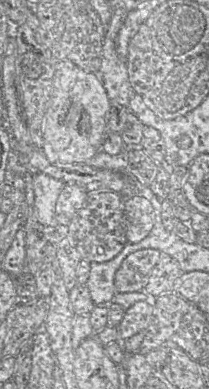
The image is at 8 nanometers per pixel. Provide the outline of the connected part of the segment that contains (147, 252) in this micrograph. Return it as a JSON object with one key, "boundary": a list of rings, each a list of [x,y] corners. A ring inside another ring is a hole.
{"boundary":[[[142,249],[129,254],[121,263],[115,274],[115,289],[120,293],[141,292],[148,282],[150,273],[161,259],[162,254],[157,249]]]}

